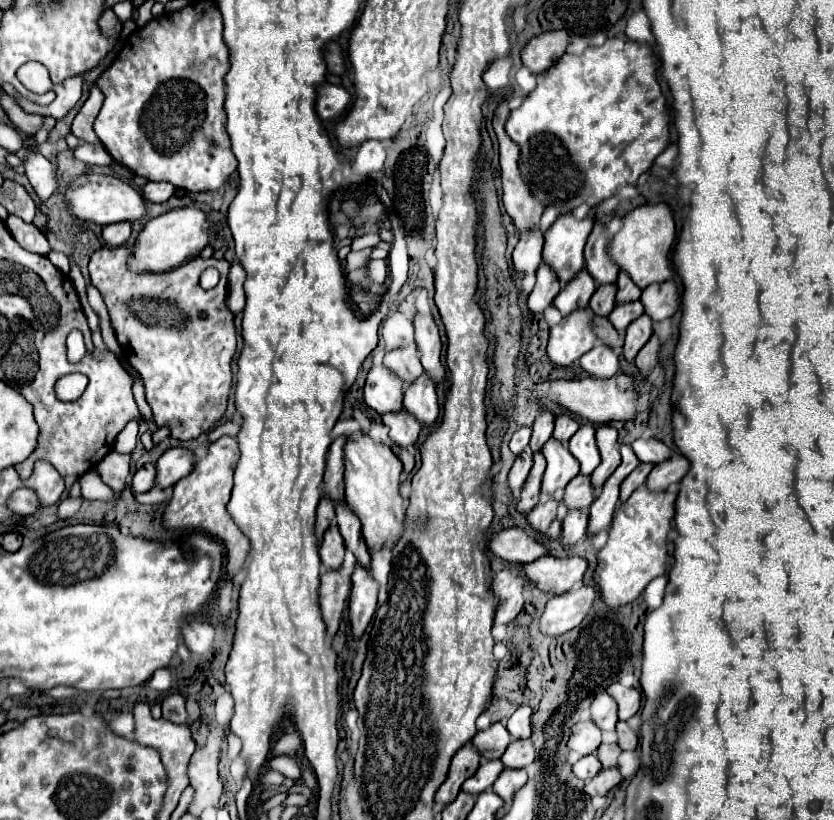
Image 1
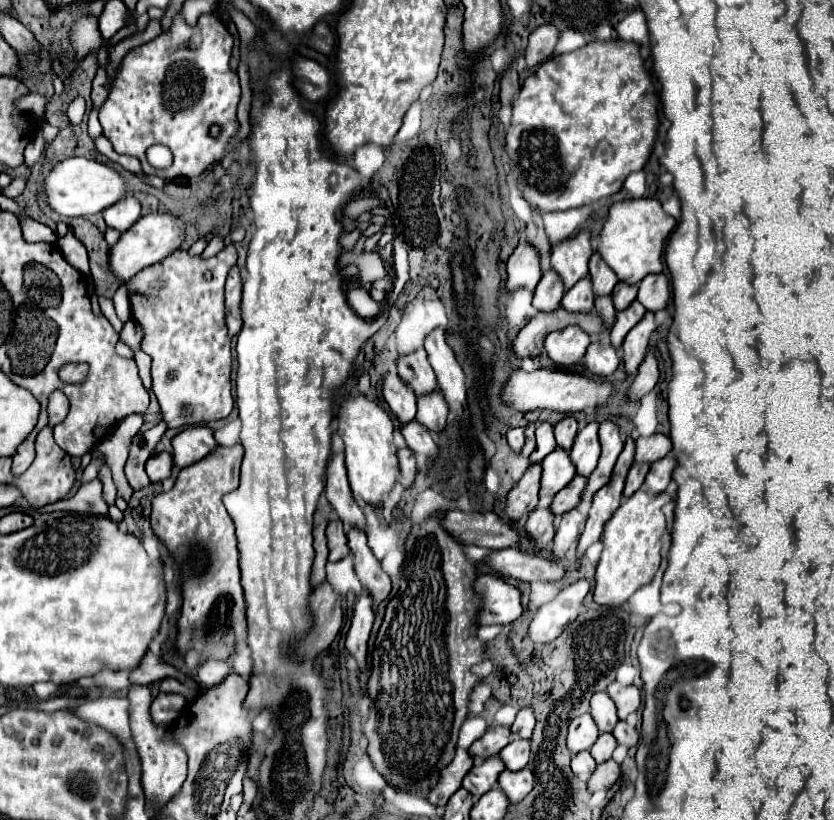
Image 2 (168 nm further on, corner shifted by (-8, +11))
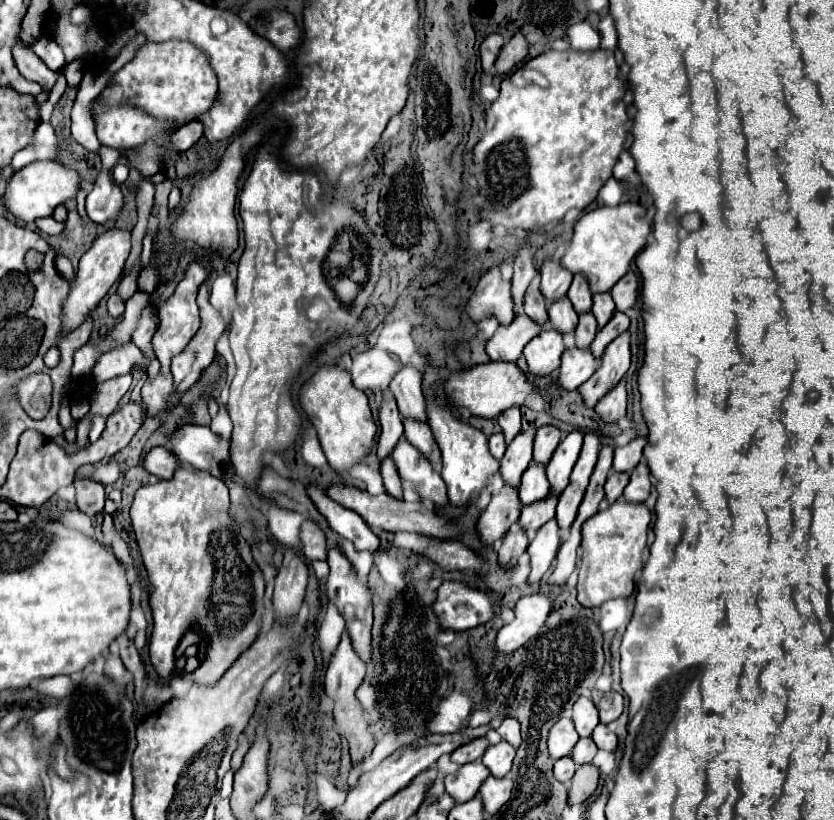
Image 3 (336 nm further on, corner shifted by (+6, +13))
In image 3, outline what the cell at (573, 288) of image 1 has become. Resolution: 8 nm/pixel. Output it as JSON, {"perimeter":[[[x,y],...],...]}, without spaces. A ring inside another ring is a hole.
{"perimeter":[[[567,297],[553,301],[547,313],[551,329],[555,329],[557,333],[569,333],[577,327],[577,313],[573,311],[573,305],[567,301]]]}

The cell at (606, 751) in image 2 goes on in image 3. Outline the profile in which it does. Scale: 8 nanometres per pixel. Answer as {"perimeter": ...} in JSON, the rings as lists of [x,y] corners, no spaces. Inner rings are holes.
{"perimeter":[[[579,739],[577,745],[573,747],[571,759],[577,765],[585,765],[585,763],[591,763],[591,759],[595,757],[595,753],[597,753],[597,745],[591,739]]]}

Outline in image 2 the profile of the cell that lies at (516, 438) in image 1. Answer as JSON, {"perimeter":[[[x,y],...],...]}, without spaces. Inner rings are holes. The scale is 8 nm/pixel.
{"perimeter":[[[513,427],[513,429],[509,429],[507,431],[507,441],[509,441],[511,449],[519,453],[523,443],[525,443],[525,427]]]}

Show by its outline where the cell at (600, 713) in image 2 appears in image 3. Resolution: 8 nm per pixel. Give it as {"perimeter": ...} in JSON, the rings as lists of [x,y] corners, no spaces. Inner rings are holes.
{"perimeter":[[[579,697],[573,705],[573,723],[579,737],[591,737],[593,729],[599,725],[597,707],[589,697]]]}

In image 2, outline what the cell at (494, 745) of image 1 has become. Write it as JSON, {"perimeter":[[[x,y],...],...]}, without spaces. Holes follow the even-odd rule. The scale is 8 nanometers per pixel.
{"perimeter":[[[489,727],[485,731],[485,735],[481,739],[477,739],[471,747],[469,747],[469,753],[475,757],[475,759],[487,759],[491,755],[497,755],[507,743],[511,741],[511,731],[509,727]]]}

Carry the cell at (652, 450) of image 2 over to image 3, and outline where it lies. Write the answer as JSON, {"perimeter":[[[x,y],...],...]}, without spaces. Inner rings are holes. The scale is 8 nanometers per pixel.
{"perimeter":[[[637,437],[631,443],[627,443],[625,447],[615,449],[615,463],[613,463],[613,471],[623,471],[623,473],[631,473],[641,457],[643,457],[643,447],[645,447],[647,439],[645,437]]]}

